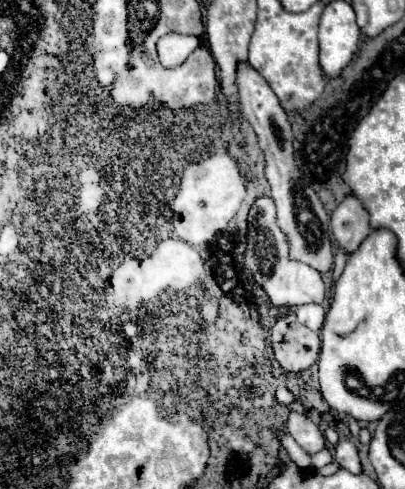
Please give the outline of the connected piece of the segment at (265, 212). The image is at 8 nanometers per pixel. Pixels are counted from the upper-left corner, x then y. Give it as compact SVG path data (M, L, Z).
M258 197L248 213L248 235L246 235L246 251L244 251L244 269L254 279L254 285L260 285L276 309L294 309L304 303L322 303L326 295L324 281L320 273L302 263L288 257L288 237L280 231L276 221L276 205L272 197Z

